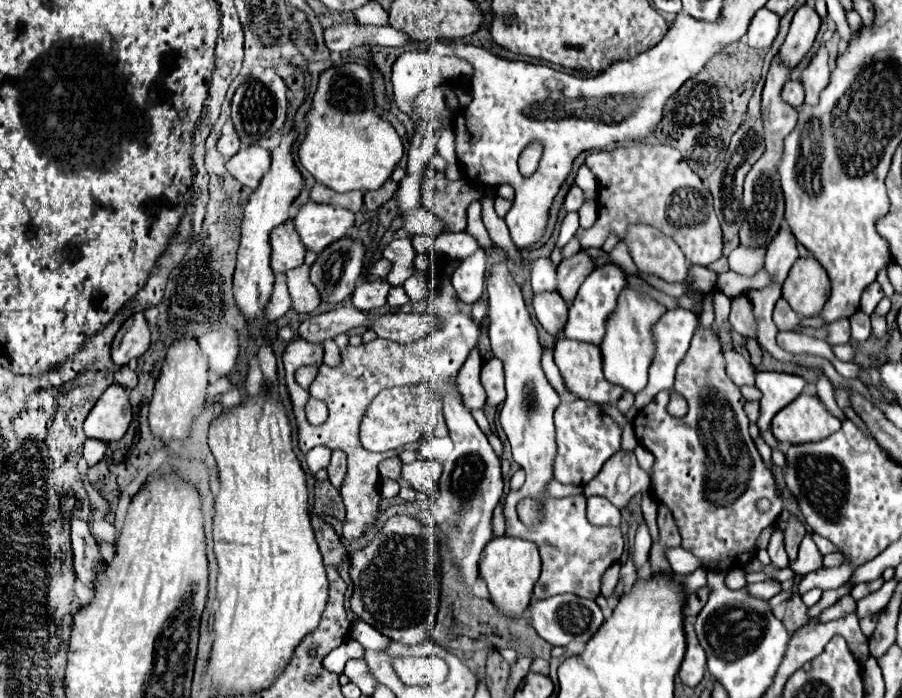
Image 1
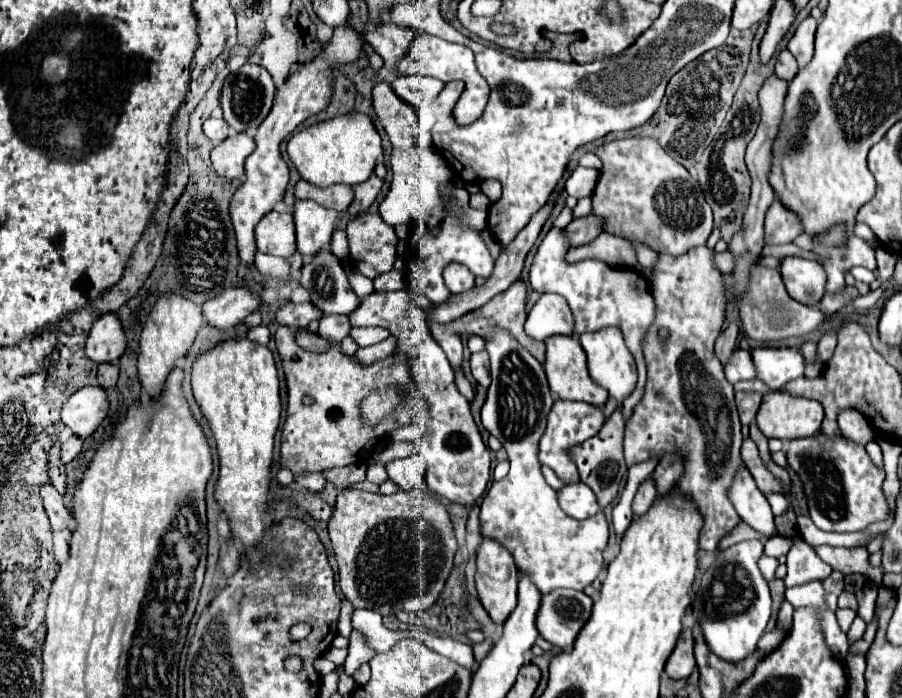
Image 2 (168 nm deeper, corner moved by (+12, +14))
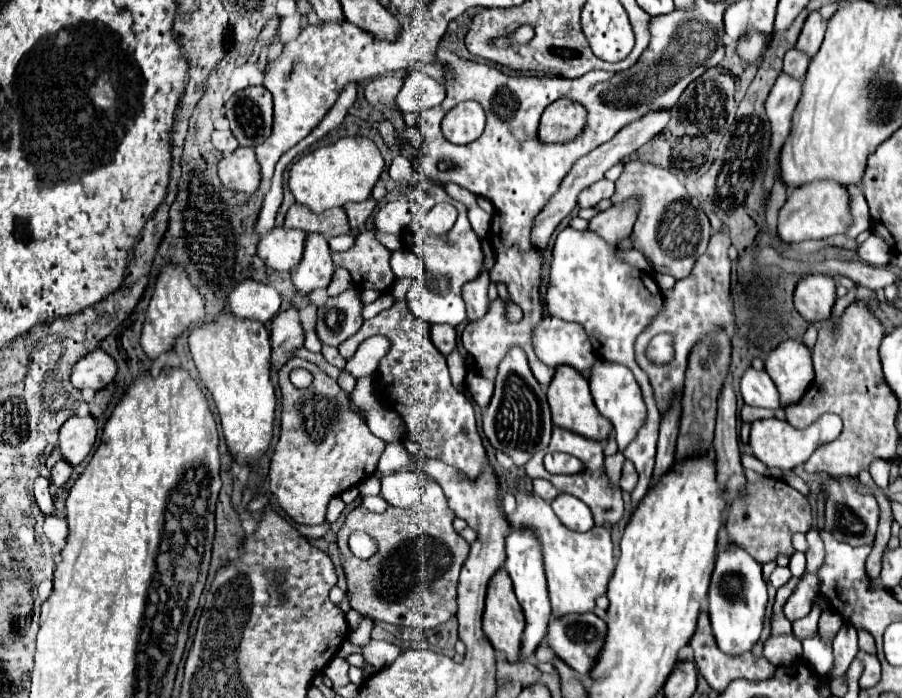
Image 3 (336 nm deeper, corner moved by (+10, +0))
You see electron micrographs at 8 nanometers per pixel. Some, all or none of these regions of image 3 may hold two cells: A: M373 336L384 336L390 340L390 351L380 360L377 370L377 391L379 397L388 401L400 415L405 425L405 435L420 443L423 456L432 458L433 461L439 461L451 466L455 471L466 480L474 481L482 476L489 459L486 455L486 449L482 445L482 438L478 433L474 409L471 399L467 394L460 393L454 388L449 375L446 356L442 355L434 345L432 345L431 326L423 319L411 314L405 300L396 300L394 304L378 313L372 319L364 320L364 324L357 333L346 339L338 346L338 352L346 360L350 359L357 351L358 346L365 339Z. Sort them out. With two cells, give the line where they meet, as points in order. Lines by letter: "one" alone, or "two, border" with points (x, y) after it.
A: one

